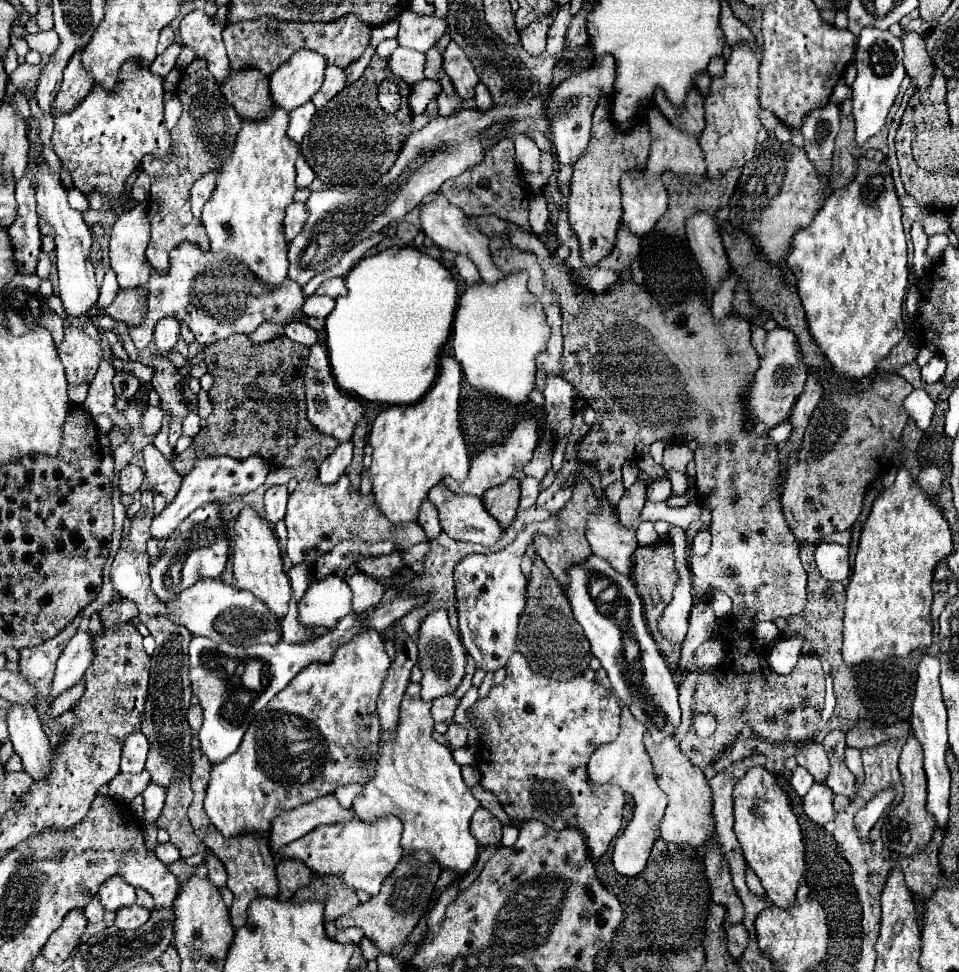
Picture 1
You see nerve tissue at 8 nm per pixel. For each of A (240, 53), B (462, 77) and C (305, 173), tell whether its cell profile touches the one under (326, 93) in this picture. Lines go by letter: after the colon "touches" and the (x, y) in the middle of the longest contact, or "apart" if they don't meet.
A: touches (337, 66)
B: apart
C: apart

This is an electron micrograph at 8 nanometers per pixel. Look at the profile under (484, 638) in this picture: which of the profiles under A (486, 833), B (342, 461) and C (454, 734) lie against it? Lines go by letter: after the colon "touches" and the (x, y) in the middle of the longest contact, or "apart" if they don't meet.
A: apart
B: apart
C: apart

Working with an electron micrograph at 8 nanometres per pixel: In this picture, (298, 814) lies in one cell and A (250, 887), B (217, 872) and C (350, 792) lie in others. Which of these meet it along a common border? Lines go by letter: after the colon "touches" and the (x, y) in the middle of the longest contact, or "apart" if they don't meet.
A: touches (270, 847)
B: apart
C: touches (339, 803)

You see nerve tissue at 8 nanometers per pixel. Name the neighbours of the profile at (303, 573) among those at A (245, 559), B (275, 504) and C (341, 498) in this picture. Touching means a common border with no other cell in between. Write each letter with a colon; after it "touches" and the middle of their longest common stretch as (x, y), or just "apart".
A: touches (290, 584)
B: apart
C: touches (305, 562)

